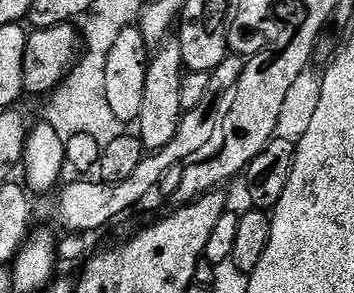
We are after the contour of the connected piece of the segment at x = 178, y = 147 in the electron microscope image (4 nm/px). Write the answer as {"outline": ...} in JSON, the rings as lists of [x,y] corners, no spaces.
{"outline":[[[230,54],[213,72],[210,72],[210,86],[206,90],[206,98],[202,98],[202,102],[198,102],[194,110],[181,115],[178,134],[174,134],[174,138],[170,138],[170,142],[162,146],[162,150],[145,155],[144,160],[138,162],[138,170],[134,170],[134,174],[130,174],[126,182],[105,184],[95,179],[88,180],[92,178],[80,178],[77,179],[80,180],[77,184],[65,183],[55,193],[56,220],[64,227],[63,231],[79,233],[104,230],[111,220],[118,219],[123,212],[130,211],[135,204],[140,204],[148,195],[153,195],[171,167],[185,165],[193,158],[199,157],[217,139],[221,119],[234,102],[234,94],[238,90],[238,78],[242,78],[245,63],[243,55]]]}

